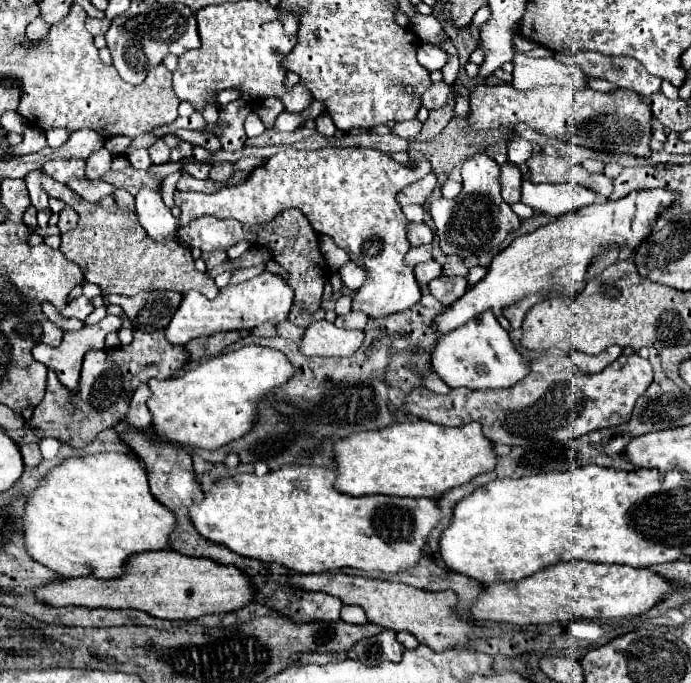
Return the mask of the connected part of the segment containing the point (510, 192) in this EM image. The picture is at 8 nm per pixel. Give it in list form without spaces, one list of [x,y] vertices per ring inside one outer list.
[[[511,162],[503,164],[501,184],[503,184],[503,198],[509,204],[519,202],[519,198],[521,198],[521,170],[515,164],[511,164]]]

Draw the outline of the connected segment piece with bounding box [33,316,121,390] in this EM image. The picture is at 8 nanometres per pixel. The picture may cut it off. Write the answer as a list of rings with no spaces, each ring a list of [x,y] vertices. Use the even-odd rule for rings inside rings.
[[[105,316],[95,326],[83,326],[77,332],[67,332],[63,336],[63,342],[53,348],[47,344],[37,344],[33,348],[33,358],[37,362],[43,362],[47,368],[55,370],[57,378],[69,388],[77,390],[79,374],[81,374],[81,362],[87,350],[101,350],[105,348],[105,336],[109,332],[117,332],[121,328],[119,316]]]

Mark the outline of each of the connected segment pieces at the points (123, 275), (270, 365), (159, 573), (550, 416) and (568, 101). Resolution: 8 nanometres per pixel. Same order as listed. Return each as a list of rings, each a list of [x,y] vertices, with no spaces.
[[[43,172],[41,186],[47,196],[63,200],[79,214],[79,224],[73,230],[61,234],[61,252],[79,264],[85,280],[97,284],[105,294],[135,296],[143,290],[175,290],[179,294],[197,290],[207,298],[215,298],[219,294],[213,278],[195,268],[191,250],[187,256],[187,248],[179,242],[151,242],[151,238],[147,238],[145,230],[137,222],[137,214],[123,212],[121,208],[105,210],[99,204],[85,202],[85,198],[73,194],[73,190],[69,190],[65,184],[53,182],[53,178]]]
[[[245,346],[201,362],[183,376],[147,382],[151,396],[147,408],[153,416],[153,430],[171,444],[185,444],[205,450],[221,448],[223,444],[245,436],[255,422],[257,402],[273,388],[285,384],[295,368],[285,354],[263,346]]]
[[[175,550],[143,552],[129,558],[125,574],[113,580],[95,576],[69,578],[37,588],[37,598],[51,606],[85,608],[135,608],[165,620],[193,620],[205,614],[235,612],[253,600],[249,578],[235,566],[221,566],[211,558],[193,558]]]
[[[637,352],[621,354],[601,374],[583,374],[573,362],[563,356],[541,356],[531,360],[531,372],[507,390],[467,390],[455,388],[441,396],[427,388],[413,390],[403,410],[443,426],[463,426],[469,422],[481,422],[485,436],[493,442],[509,446],[531,446],[541,438],[573,440],[593,430],[611,428],[631,418],[637,398],[653,382],[653,370],[649,360]]]
[[[499,84],[499,86],[475,86],[469,94],[469,128],[471,130],[493,130],[501,126],[513,126],[519,122],[525,122],[529,128],[549,136],[549,138],[561,138],[569,144],[599,150],[605,154],[633,154],[641,158],[651,156],[649,140],[651,140],[651,110],[641,102],[639,94],[633,94],[631,90],[615,90],[615,92],[597,92],[597,90],[567,90],[561,86],[547,86],[537,88],[531,92],[519,92],[511,84]]]

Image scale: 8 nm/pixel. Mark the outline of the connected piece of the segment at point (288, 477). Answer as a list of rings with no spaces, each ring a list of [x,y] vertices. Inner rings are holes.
[[[285,466],[281,470],[275,472],[267,472],[265,476],[255,476],[255,474],[237,474],[237,476],[229,476],[229,478],[221,478],[217,480],[211,490],[205,494],[205,500],[201,504],[191,506],[189,514],[193,520],[193,526],[197,528],[197,532],[217,544],[225,544],[229,550],[247,556],[247,558],[255,558],[261,562],[275,562],[281,564],[293,572],[301,572],[301,574],[313,574],[313,572],[327,572],[327,570],[337,570],[337,568],[359,568],[365,572],[377,570],[377,572],[387,572],[387,574],[397,574],[403,570],[411,570],[417,566],[419,558],[423,556],[425,548],[427,548],[427,538],[431,534],[431,530],[439,524],[441,520],[441,512],[435,500],[431,498],[397,498],[397,496],[347,496],[343,492],[337,492],[333,482],[335,482],[335,468],[317,468],[317,466]]]

